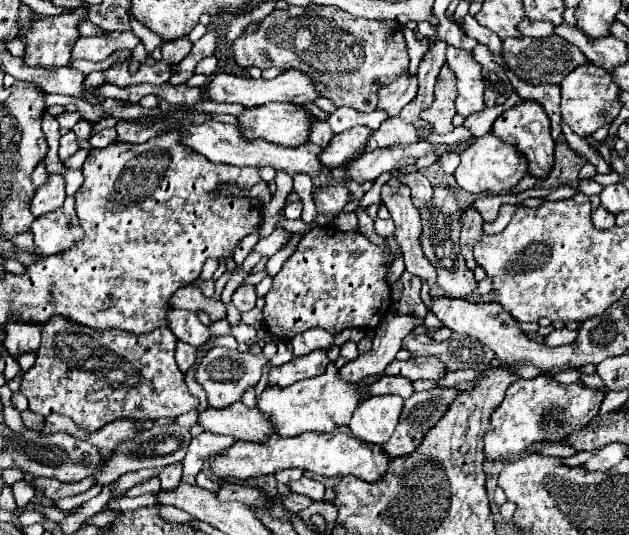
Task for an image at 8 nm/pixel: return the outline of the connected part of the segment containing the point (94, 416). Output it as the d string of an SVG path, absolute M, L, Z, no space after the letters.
M63 315L51 317L43 325L43 339L37 351L35 365L23 375L21 393L29 399L29 409L37 415L61 413L71 417L83 431L95 433L103 425L115 419L159 419L159 417L179 417L187 411L199 407L199 399L187 391L183 373L175 363L175 343L177 337L169 327L159 327L155 331L135 335L121 329L111 329L111 335L99 333L93 327L69 321Z

